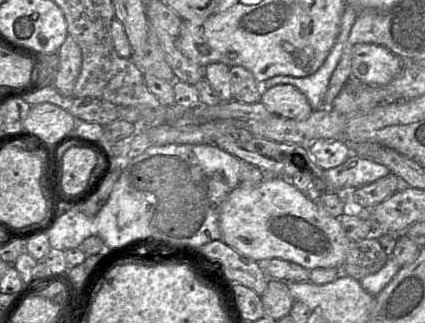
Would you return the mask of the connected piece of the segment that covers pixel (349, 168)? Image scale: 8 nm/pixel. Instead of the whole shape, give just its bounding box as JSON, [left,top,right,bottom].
[324,154,391,199]

